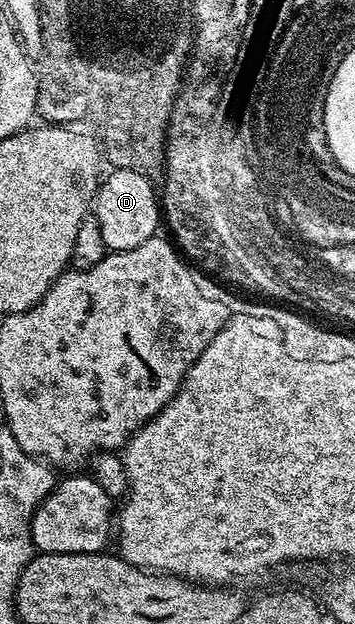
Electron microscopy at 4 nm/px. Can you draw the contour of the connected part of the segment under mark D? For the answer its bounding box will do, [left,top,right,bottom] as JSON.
[92,169,160,252]

